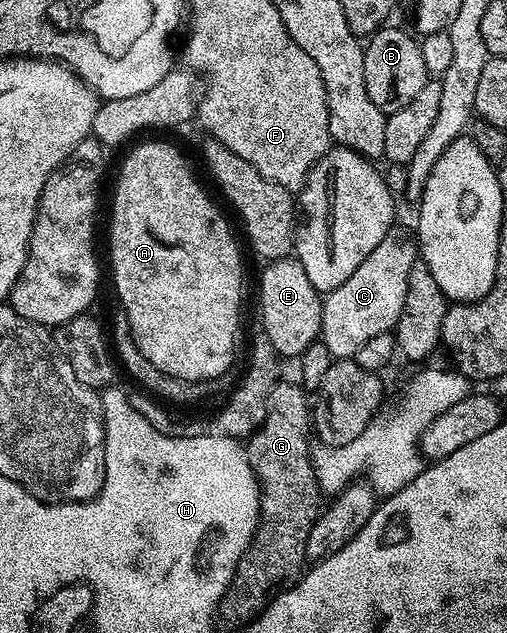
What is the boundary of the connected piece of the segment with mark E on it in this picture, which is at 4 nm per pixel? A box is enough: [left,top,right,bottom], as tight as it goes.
[259,258,323,358]

